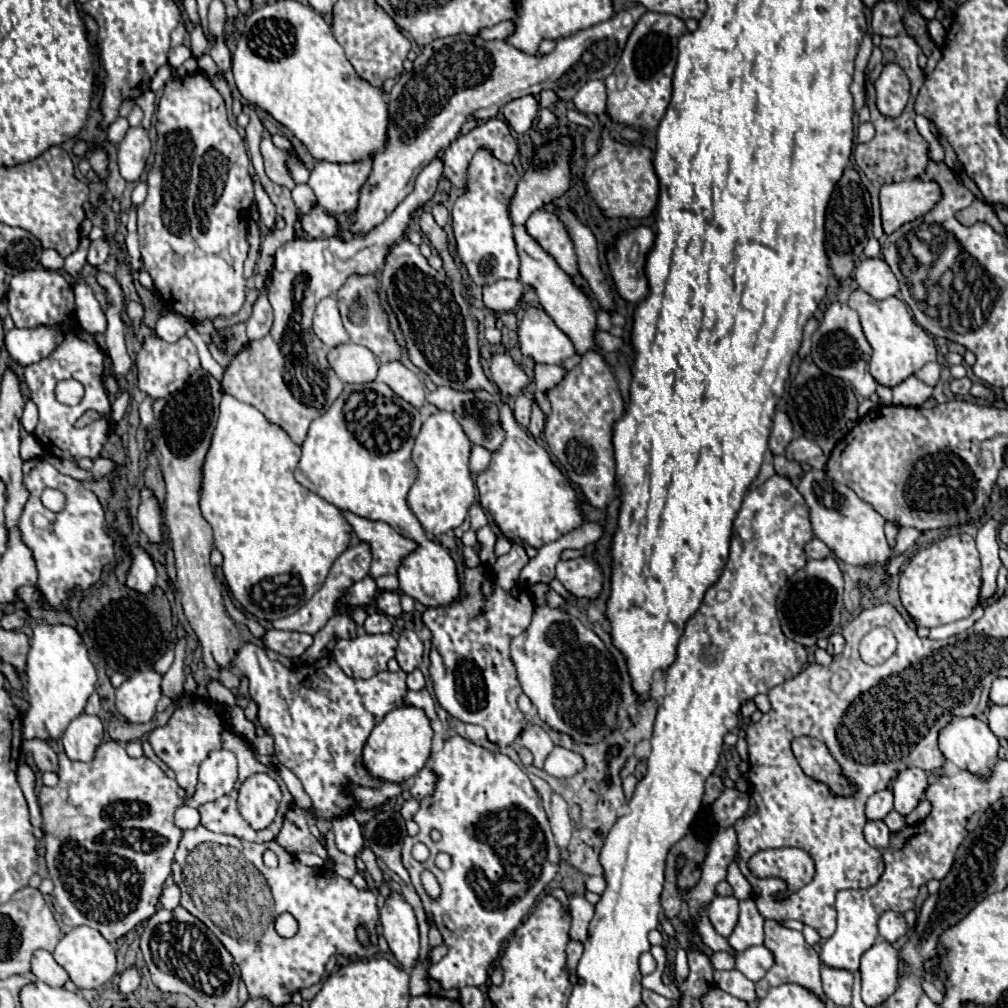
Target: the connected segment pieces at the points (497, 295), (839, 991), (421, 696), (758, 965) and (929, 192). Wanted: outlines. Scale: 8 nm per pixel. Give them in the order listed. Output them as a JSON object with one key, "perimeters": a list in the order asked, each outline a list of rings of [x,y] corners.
{"perimeters":[[[[498,280],[496,284],[484,286],[484,304],[494,310],[494,312],[510,312],[518,306],[520,298],[522,298],[522,284],[518,280]]],[[[822,966],[824,992],[836,1006],[850,1006],[850,1002],[852,1002],[852,984],[854,984],[854,976],[850,972]]],[[[422,688],[422,690],[418,690],[418,692],[408,690],[406,696],[404,696],[404,706],[406,706],[406,704],[414,704],[416,708],[422,708],[430,720],[436,720],[436,718],[438,718],[438,716],[436,716],[436,708],[434,708],[434,700],[432,700],[432,696],[428,694],[426,688]]],[[[750,946],[748,950],[734,952],[736,954],[736,970],[740,970],[748,980],[758,982],[772,968],[774,954],[766,946]]],[[[904,180],[896,184],[884,184],[880,188],[882,226],[886,234],[896,232],[902,224],[922,218],[934,204],[942,200],[942,190],[934,180]]]]}

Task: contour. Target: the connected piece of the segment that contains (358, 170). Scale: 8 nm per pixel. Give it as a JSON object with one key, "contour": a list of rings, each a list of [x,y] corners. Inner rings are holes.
{"contour":[[[372,158],[350,164],[316,162],[310,172],[308,186],[318,198],[318,206],[330,212],[354,212],[358,204],[358,190],[372,170]]]}

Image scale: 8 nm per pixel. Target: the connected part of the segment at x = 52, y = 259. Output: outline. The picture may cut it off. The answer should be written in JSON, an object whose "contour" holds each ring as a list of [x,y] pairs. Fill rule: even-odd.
{"contour":[[[44,250],[40,262],[46,270],[62,270],[62,266],[64,266],[64,258],[56,250]]]}

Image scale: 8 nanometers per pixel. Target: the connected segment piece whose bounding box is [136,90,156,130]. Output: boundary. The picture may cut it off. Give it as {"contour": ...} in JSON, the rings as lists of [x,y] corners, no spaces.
{"contour":[[[144,92],[142,96],[138,96],[136,98],[136,104],[142,108],[142,112],[144,112],[144,118],[142,118],[142,128],[144,130],[148,130],[150,128],[150,120],[152,120],[152,114],[154,114],[154,110],[156,110],[156,106],[154,106],[154,92]]]}

